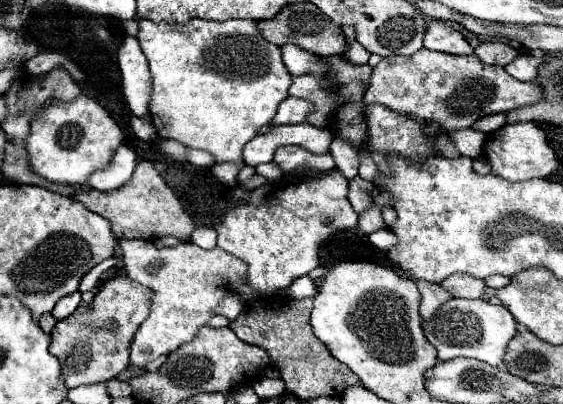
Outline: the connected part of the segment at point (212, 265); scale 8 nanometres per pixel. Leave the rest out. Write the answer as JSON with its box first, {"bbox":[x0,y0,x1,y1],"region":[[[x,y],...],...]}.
{"bbox":[120,240,246,368],"region":[[[120,240],[120,248],[126,274],[154,290],[150,316],[138,328],[130,346],[130,364],[138,368],[190,342],[198,328],[214,316],[218,302],[228,294],[236,294],[246,280],[246,264],[220,248],[204,250],[192,242],[180,242],[174,248],[156,248],[146,240]]]}

